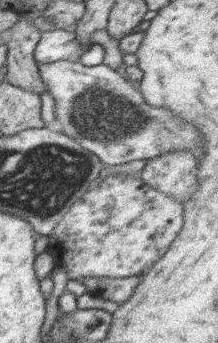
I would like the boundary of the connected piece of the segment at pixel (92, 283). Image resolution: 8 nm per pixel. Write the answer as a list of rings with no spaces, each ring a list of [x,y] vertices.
[[[146,272],[138,274],[138,276],[129,276],[128,278],[111,279],[110,277],[78,277],[77,281],[80,284],[87,286],[88,294],[93,294],[103,298],[104,300],[111,300],[116,304],[124,304],[135,288],[141,283]]]

